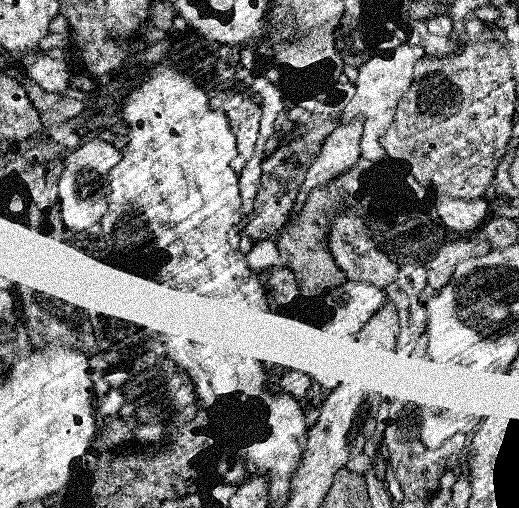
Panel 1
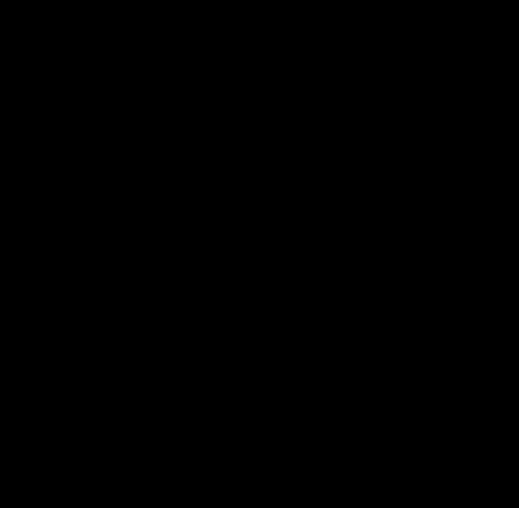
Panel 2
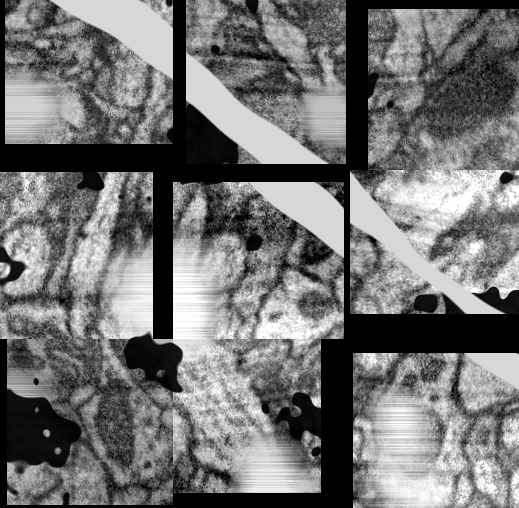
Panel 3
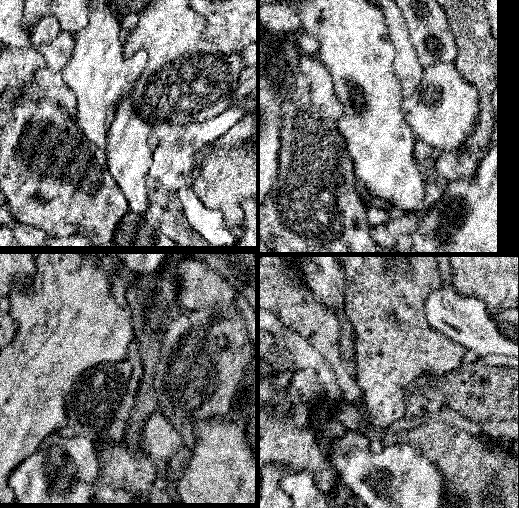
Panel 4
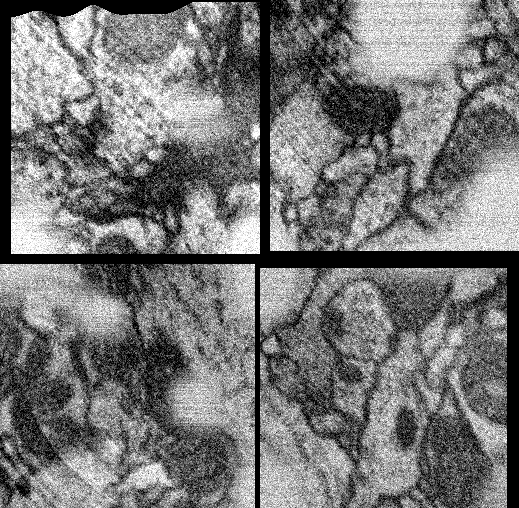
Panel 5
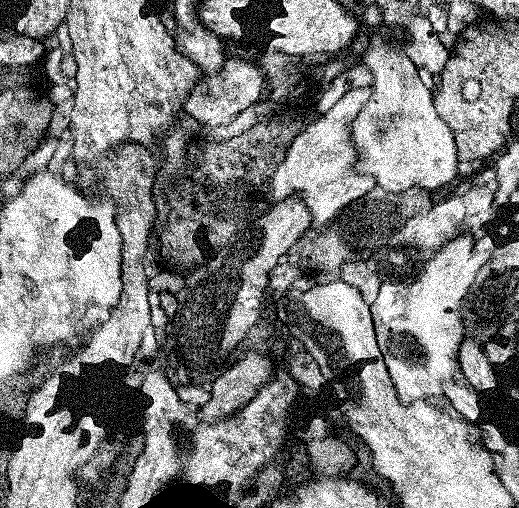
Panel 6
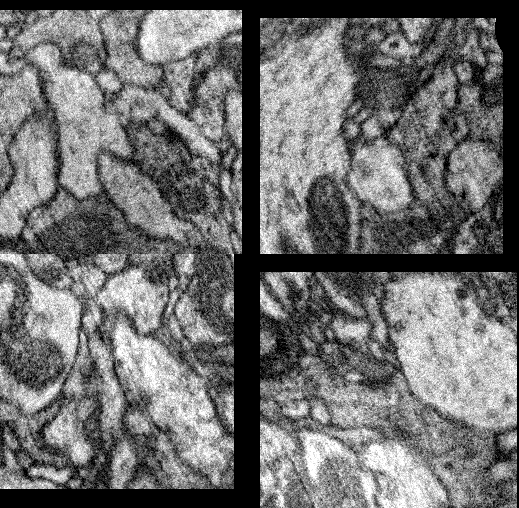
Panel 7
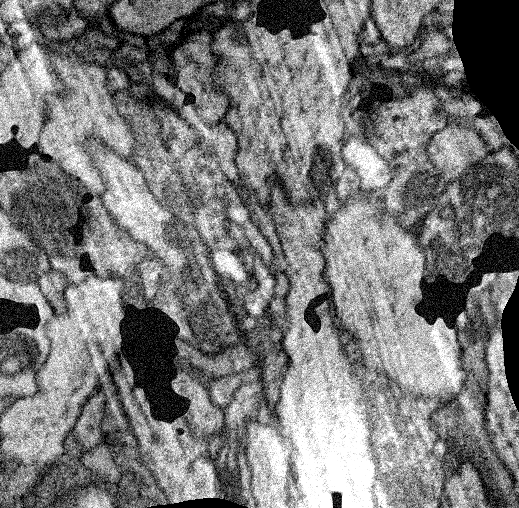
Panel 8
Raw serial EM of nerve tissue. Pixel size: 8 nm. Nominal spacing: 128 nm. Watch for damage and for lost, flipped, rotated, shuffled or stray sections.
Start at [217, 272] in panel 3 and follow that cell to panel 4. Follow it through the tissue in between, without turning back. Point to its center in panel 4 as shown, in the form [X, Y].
[8, 264]

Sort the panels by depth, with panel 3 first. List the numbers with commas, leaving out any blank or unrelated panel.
3, 4, 5, 1, 7, 8, 6

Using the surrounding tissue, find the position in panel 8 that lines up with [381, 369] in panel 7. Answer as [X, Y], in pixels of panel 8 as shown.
[330, 336]

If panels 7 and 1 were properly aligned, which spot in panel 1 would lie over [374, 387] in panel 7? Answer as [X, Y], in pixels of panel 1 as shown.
[136, 452]

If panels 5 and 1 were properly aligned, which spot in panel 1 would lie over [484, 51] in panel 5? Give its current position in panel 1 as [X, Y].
[445, 20]

